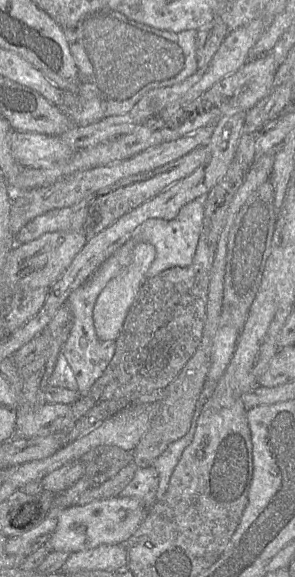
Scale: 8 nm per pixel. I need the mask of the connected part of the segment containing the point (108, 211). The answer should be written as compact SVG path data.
M201 145L174 161L153 170L123 178L111 186L104 187L74 206L55 209L37 216L20 229L16 235L16 241L26 243L46 233L58 231L81 233L88 239L110 226L128 211L191 174L208 159L209 153L208 146Z

